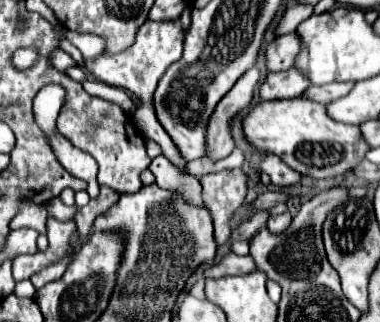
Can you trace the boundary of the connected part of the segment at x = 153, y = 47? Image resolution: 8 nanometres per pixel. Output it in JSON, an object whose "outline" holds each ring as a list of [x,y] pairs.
{"outline":[[[159,21],[159,23],[143,23],[135,35],[135,41],[121,53],[115,55],[97,55],[95,59],[83,59],[83,67],[89,75],[93,75],[97,81],[103,81],[113,87],[121,89],[129,89],[133,91],[139,99],[141,99],[141,107],[135,111],[133,121],[137,123],[137,127],[141,129],[141,133],[147,139],[153,139],[161,145],[163,155],[167,159],[171,159],[177,167],[183,167],[183,157],[179,155],[177,147],[171,143],[171,137],[163,131],[163,127],[159,127],[159,121],[155,119],[155,111],[151,107],[151,95],[159,83],[159,79],[163,77],[163,73],[167,71],[169,65],[173,65],[175,61],[181,59],[183,53],[183,33],[181,33],[181,23],[179,21]]]}

